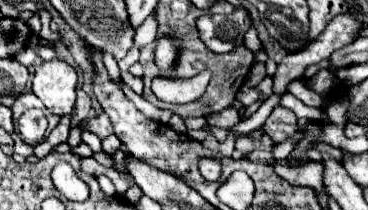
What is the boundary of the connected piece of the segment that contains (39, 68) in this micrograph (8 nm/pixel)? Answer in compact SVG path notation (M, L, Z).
M34 60L34 80L32 92L44 102L44 106L58 116L72 114L76 102L78 74L76 70L62 60Z

